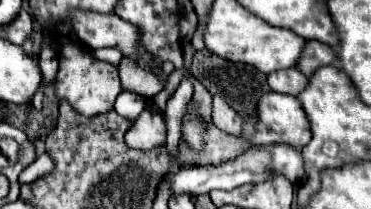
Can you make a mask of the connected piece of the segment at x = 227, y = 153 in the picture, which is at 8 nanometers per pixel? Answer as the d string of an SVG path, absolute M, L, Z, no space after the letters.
M214 124L208 126L210 130L206 130L206 150L200 154L194 154L192 150L188 150L184 144L180 146L180 158L178 162L184 166L188 164L218 164L218 162L230 162L234 158L238 158L238 154L244 154L246 150L250 150L252 146L246 146L244 136L232 136L226 134L222 130L218 130Z

